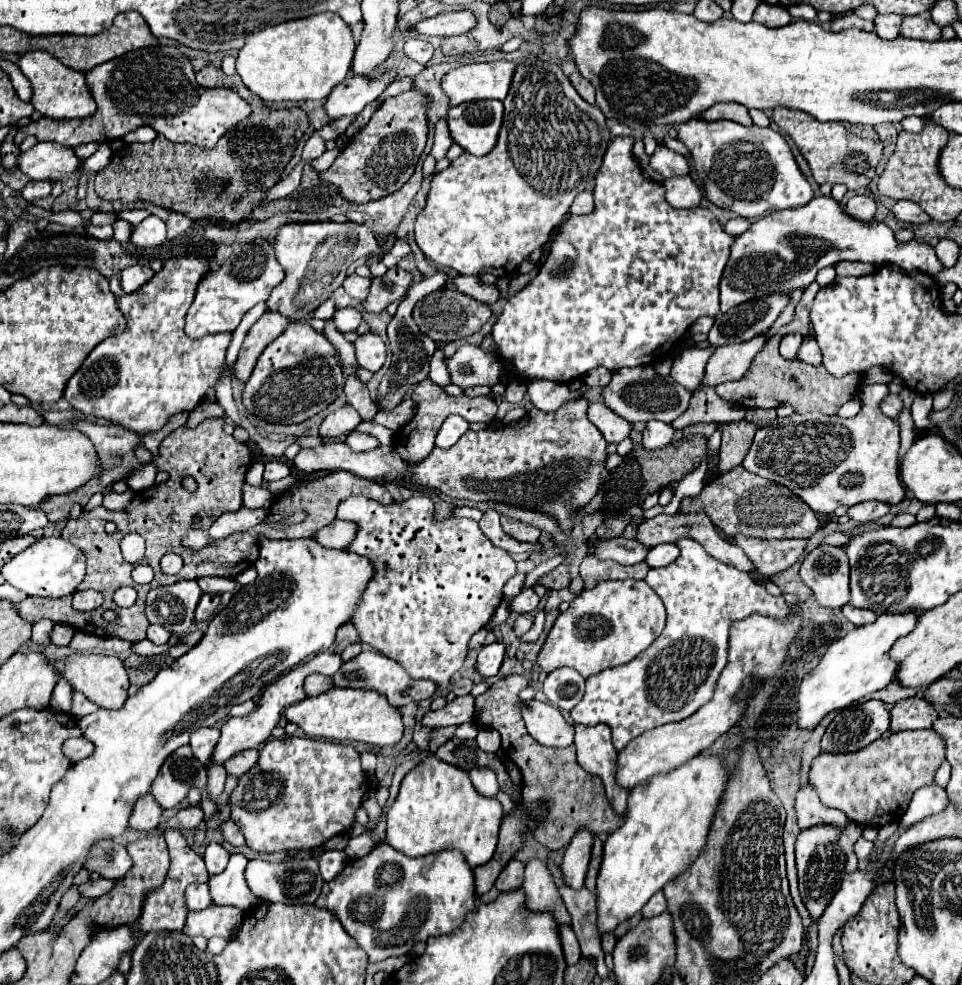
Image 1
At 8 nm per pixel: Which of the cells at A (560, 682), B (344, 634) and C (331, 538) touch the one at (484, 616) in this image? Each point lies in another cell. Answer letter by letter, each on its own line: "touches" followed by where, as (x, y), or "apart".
A: apart
B: touches (355, 629)
C: touches (355, 529)

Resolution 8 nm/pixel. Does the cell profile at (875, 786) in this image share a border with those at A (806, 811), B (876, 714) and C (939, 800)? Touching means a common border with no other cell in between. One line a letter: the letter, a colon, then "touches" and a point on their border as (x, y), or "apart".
A: touches (828, 805)
B: touches (857, 750)
C: touches (911, 798)

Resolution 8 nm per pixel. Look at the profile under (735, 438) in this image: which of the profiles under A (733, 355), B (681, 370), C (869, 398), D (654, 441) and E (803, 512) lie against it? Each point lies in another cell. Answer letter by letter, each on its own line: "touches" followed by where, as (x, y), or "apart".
A: apart
B: apart
C: touches (749, 446)
D: apart
E: touches (729, 470)

